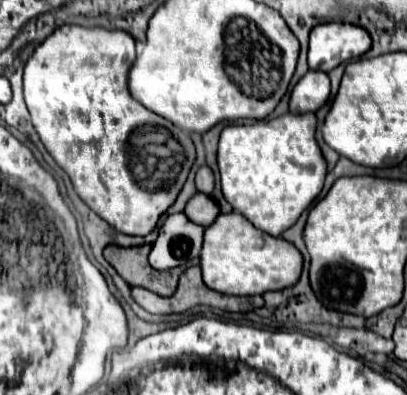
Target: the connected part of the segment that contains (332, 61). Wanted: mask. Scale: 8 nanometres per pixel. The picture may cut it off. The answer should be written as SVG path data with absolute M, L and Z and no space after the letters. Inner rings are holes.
M328 22L310 32L308 66L310 70L330 72L344 60L362 56L370 50L370 34L354 24Z

